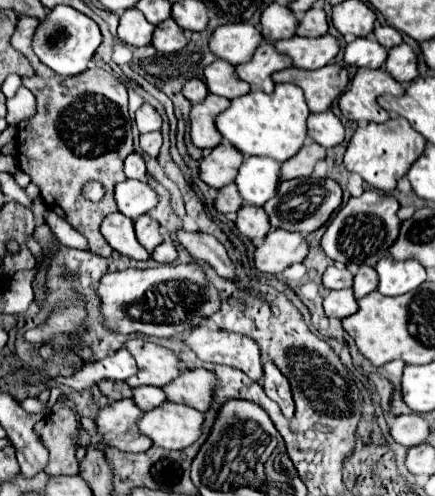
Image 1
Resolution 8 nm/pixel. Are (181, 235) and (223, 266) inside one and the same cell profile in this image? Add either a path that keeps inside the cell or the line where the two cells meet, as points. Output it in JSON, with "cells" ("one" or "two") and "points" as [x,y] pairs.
{"cells":"one","points":[[202,247]]}

